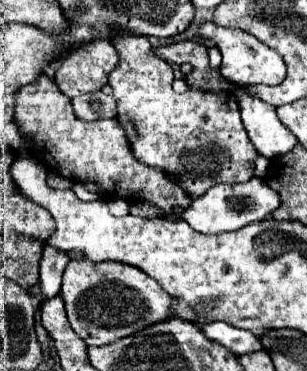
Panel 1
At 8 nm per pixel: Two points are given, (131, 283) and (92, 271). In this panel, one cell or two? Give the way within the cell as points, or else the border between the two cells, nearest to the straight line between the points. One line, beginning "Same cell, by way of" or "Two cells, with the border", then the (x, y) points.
Same cell, by way of (110, 269)

